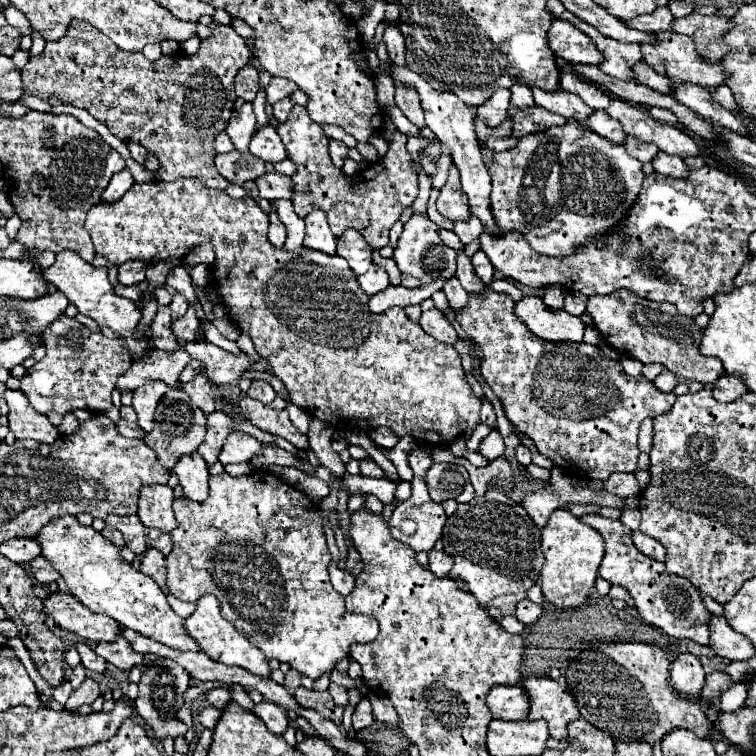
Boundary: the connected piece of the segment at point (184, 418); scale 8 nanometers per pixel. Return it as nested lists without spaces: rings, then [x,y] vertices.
[[[169,389],[157,405],[155,411],[155,427],[145,435],[145,443],[155,449],[159,463],[165,469],[173,469],[181,455],[195,453],[205,437],[205,415],[191,403],[191,399],[181,389]]]

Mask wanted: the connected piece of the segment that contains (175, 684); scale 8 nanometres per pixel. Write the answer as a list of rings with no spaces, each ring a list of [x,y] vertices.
[[[161,657],[151,663],[145,663],[145,667],[141,669],[141,681],[137,683],[139,697],[135,699],[135,711],[151,727],[151,731],[155,733],[157,739],[163,739],[165,735],[177,737],[177,735],[187,733],[187,727],[181,721],[177,721],[175,717],[183,705],[183,693],[189,687],[189,679],[191,679],[189,673],[181,665],[177,665],[175,661],[169,661],[169,659],[161,659]]]

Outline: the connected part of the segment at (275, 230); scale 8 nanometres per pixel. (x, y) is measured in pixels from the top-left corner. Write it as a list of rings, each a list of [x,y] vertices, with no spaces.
[[[271,205],[271,211],[269,211],[269,221],[271,221],[271,225],[269,225],[269,241],[271,241],[275,247],[283,247],[283,243],[285,243],[285,227],[283,227],[283,223],[279,221],[279,217],[277,217],[273,205]]]

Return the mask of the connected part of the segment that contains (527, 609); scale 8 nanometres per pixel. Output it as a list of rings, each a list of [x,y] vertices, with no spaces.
[[[523,599],[517,603],[517,611],[515,611],[515,617],[525,623],[525,625],[531,625],[537,621],[537,617],[541,615],[541,605],[535,605],[531,603],[529,599]]]

